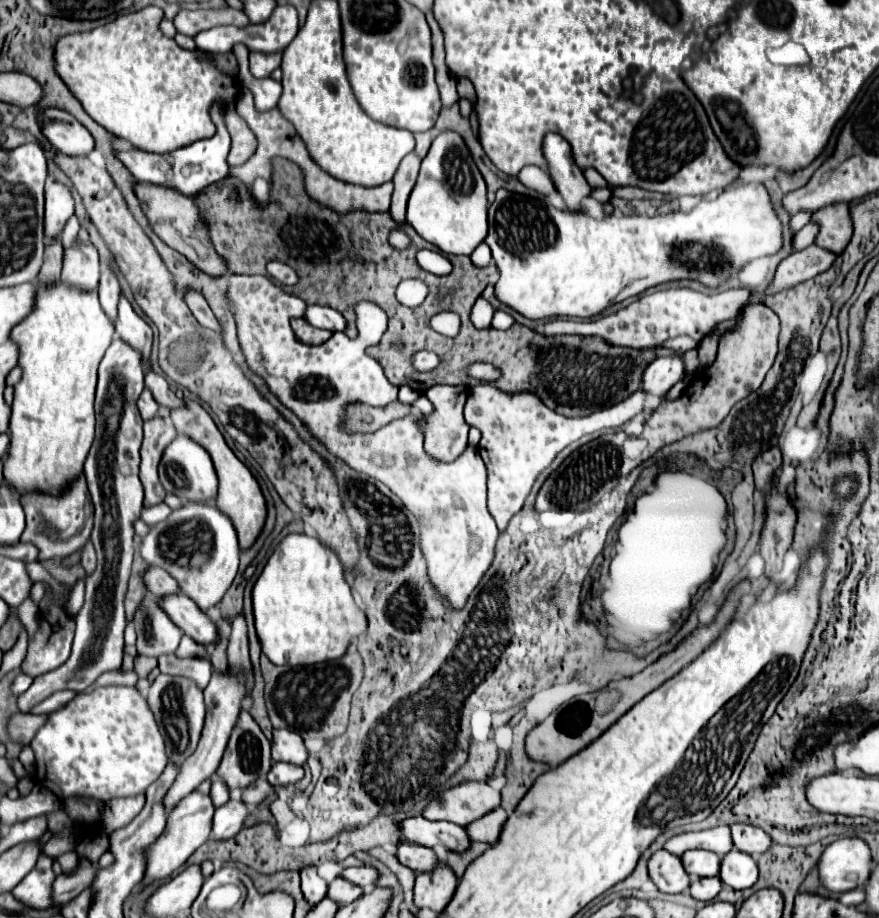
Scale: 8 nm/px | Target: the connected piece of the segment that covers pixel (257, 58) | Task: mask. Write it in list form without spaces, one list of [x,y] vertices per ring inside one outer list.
[[[282,50],[280,52],[272,52],[272,54],[264,54],[264,52],[250,51],[250,72],[256,78],[266,78],[272,74],[272,70],[276,70],[282,62]]]

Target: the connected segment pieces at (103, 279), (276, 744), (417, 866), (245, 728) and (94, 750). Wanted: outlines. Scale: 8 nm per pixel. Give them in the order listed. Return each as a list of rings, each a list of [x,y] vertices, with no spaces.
[[[102,266],[102,276],[100,276],[100,288],[98,288],[98,296],[100,296],[100,304],[104,314],[112,320],[112,324],[118,318],[118,300],[120,300],[120,286],[116,276],[112,274],[110,268]]]
[[[284,728],[274,730],[272,760],[280,760],[280,762],[302,766],[306,762],[306,758],[308,758],[308,750],[304,748],[304,742],[302,742],[298,732],[284,730]]]
[[[400,842],[396,848],[396,856],[404,866],[412,868],[414,872],[428,872],[438,864],[434,850],[412,842]]]
[[[242,710],[240,720],[238,720],[238,724],[236,724],[236,728],[234,728],[230,740],[228,740],[226,750],[224,750],[222,762],[216,770],[216,776],[220,780],[224,780],[228,790],[246,788],[248,784],[256,782],[258,778],[266,778],[270,764],[272,764],[272,760],[270,760],[270,742],[268,742],[268,738],[262,734],[262,730],[254,722],[254,718],[246,710]]]
[[[98,688],[92,694],[76,694],[64,708],[50,714],[30,746],[36,754],[36,782],[58,798],[88,796],[108,802],[116,796],[144,794],[168,764],[152,710],[136,688]]]

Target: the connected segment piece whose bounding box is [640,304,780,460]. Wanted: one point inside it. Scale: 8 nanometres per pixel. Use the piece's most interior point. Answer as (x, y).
(745, 353)

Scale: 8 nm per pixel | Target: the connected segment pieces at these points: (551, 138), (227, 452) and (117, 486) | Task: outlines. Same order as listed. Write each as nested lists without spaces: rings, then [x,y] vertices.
[[[548,134],[544,138],[544,156],[548,160],[548,168],[550,168],[548,172],[556,184],[556,190],[564,198],[566,206],[572,212],[580,212],[582,200],[590,196],[592,188],[586,182],[584,174],[574,164],[570,144],[558,134]]]
[[[186,400],[186,406],[172,412],[170,414],[172,418],[172,424],[174,428],[178,430],[178,434],[184,434],[188,438],[192,438],[194,442],[198,442],[212,458],[214,462],[214,468],[216,468],[216,474],[218,474],[218,480],[220,480],[220,488],[218,488],[218,498],[216,498],[216,506],[220,508],[220,512],[224,512],[232,526],[236,526],[236,534],[238,534],[238,544],[242,550],[248,550],[256,538],[260,536],[262,528],[264,528],[264,522],[266,522],[266,500],[264,500],[264,494],[256,482],[256,478],[252,476],[252,472],[236,458],[236,454],[228,448],[224,436],[220,434],[220,430],[216,428],[214,420],[208,416],[208,412],[198,406],[196,402],[192,400]]]
[[[114,340],[106,350],[98,370],[96,388],[96,438],[84,464],[84,476],[96,508],[92,544],[98,554],[98,568],[86,578],[86,602],[76,616],[76,636],[72,654],[60,668],[38,676],[34,684],[18,698],[22,712],[40,704],[58,690],[82,692],[94,680],[114,668],[122,666],[124,650],[124,592],[130,576],[130,564],[134,554],[134,522],[140,518],[144,490],[138,478],[140,444],[142,444],[142,420],[136,408],[136,400],[144,390],[144,368],[140,364],[140,352],[128,348],[124,340]]]

